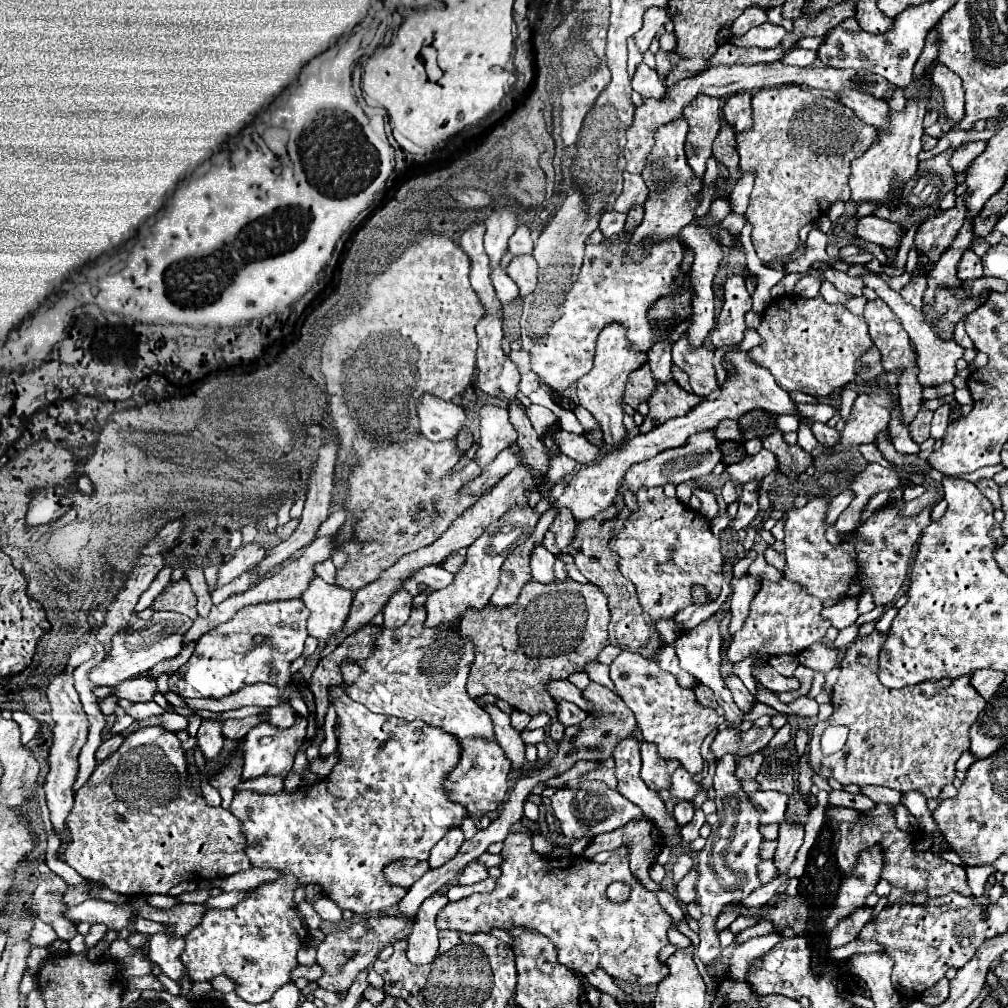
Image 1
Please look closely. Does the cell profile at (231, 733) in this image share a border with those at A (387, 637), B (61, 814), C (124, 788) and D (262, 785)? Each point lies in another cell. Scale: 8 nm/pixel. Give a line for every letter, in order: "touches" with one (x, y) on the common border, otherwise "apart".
A: apart
B: apart
C: apart
D: apart

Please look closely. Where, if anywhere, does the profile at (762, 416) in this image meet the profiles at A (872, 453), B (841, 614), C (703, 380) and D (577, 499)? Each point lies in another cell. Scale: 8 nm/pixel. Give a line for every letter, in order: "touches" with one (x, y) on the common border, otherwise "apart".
A: apart
B: apart
C: apart
D: touches (759, 408)

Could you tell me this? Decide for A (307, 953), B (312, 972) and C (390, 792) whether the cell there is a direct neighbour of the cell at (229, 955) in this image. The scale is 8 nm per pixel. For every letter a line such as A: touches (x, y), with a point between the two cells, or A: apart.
A: touches (296, 954)
B: touches (291, 972)
C: touches (293, 874)

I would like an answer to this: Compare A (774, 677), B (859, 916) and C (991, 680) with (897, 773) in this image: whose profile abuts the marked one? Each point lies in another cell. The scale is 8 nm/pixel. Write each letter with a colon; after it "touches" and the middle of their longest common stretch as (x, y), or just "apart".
A: apart
B: apart
C: touches (976, 690)

